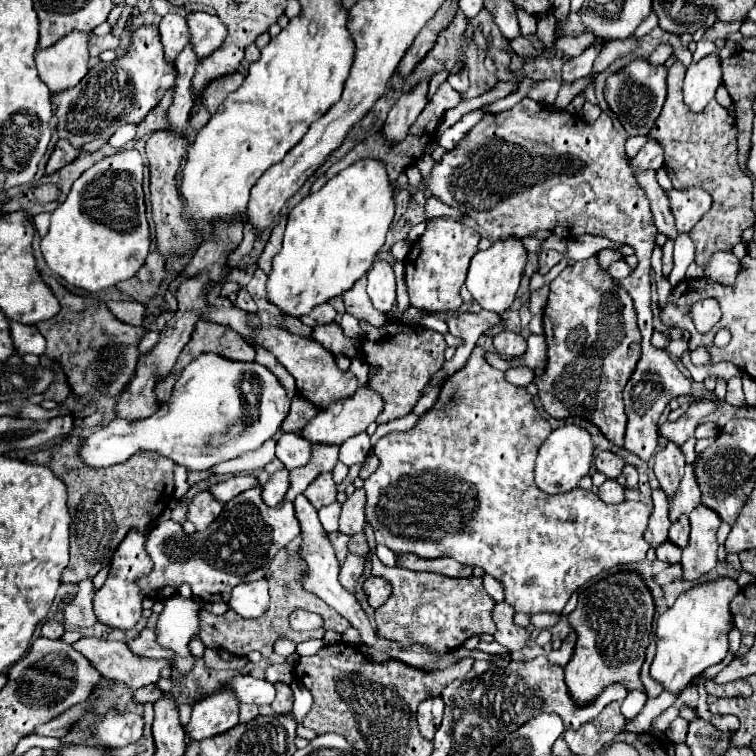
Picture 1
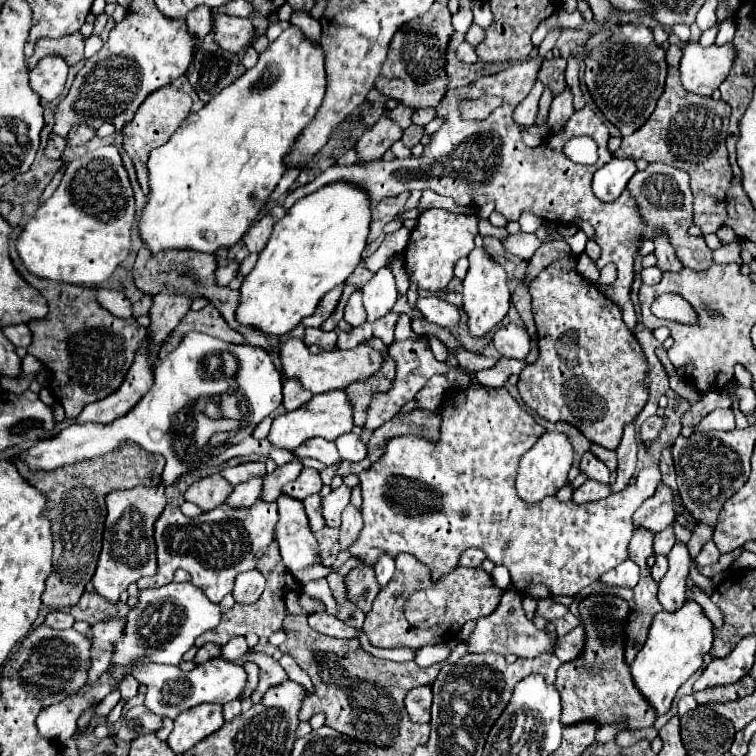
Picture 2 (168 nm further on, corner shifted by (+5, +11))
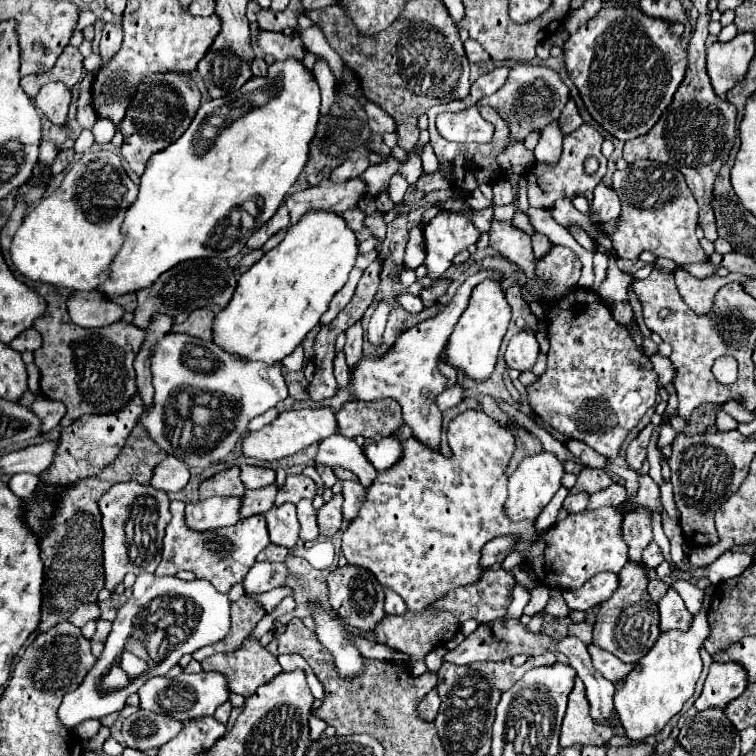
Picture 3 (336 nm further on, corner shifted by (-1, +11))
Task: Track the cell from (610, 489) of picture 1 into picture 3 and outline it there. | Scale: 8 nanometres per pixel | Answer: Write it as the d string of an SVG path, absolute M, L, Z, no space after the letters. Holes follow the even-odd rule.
M579 493L579 495L567 495L567 499L563 501L563 509L567 513L579 513L587 507L587 501L589 501L589 495L585 493Z

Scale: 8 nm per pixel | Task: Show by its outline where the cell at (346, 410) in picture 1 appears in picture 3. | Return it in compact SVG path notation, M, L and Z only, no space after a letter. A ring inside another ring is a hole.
M327 407L319 409L299 409L299 411L283 411L271 425L265 425L259 431L249 431L249 435L241 443L241 451L245 457L255 457L263 461L277 461L283 457L291 457L293 453L305 449L307 445L321 441L329 435L337 433L335 413Z

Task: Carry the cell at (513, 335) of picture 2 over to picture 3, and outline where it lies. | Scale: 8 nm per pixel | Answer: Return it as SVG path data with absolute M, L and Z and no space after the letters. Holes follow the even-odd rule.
M521 331L509 339L505 349L505 363L509 369L531 371L539 355L539 343L533 331Z

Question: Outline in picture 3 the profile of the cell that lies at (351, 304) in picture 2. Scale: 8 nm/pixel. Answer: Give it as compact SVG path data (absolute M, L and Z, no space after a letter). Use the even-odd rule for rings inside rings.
M355 323L351 329L347 329L347 341L345 341L345 361L349 367L349 373L353 373L355 365L361 359L361 345L363 345L363 327L361 323Z

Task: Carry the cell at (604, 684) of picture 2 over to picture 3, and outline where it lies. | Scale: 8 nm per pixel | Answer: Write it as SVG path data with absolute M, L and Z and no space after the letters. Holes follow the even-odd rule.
M581 679L575 681L575 687L569 695L567 713L561 725L561 737L559 747L571 747L571 745L597 745L601 747L607 739L615 735L613 729L607 729L603 725L597 725L589 717L589 703L585 697L585 687Z

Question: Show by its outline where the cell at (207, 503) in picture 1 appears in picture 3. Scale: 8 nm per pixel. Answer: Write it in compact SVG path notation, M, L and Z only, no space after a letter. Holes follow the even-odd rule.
M231 467L225 471L219 471L217 475L209 477L199 487L199 499L209 497L243 497L245 485L239 479L239 467Z

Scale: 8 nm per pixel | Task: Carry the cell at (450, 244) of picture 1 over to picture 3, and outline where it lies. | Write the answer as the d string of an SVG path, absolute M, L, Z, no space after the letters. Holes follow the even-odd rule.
M443 211L423 229L425 235L425 265L431 279L439 279L453 263L453 257L477 243L479 229L461 213Z

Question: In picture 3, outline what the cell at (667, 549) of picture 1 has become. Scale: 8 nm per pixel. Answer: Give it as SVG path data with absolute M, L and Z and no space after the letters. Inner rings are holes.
M653 581L653 583L647 583L647 593L651 595L651 599L657 603L665 593L667 593L667 585L661 583L661 581Z

